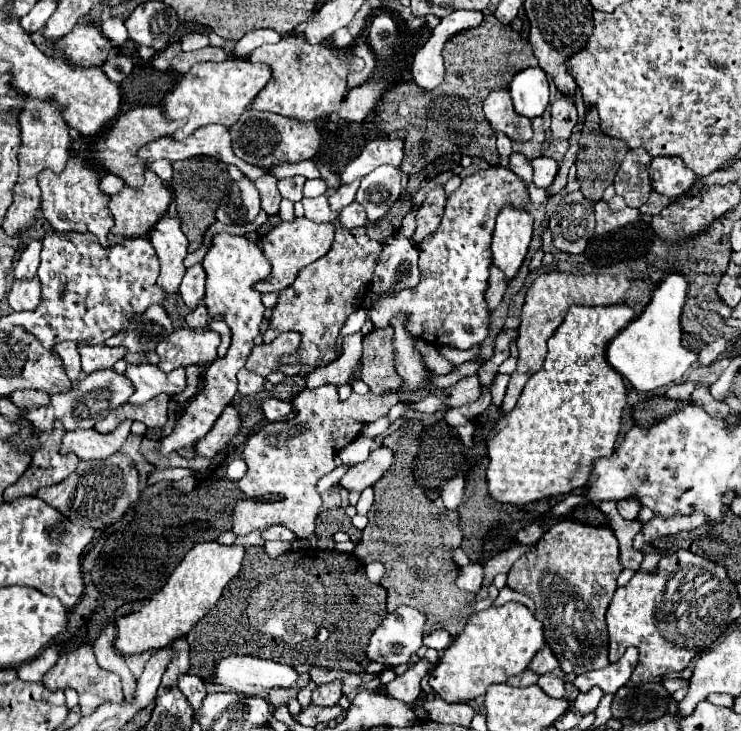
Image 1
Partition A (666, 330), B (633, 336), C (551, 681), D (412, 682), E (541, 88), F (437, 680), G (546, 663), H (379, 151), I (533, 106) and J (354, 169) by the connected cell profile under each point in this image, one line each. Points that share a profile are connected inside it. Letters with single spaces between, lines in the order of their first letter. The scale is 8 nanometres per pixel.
A B
C
D
E I
F
G
H J

